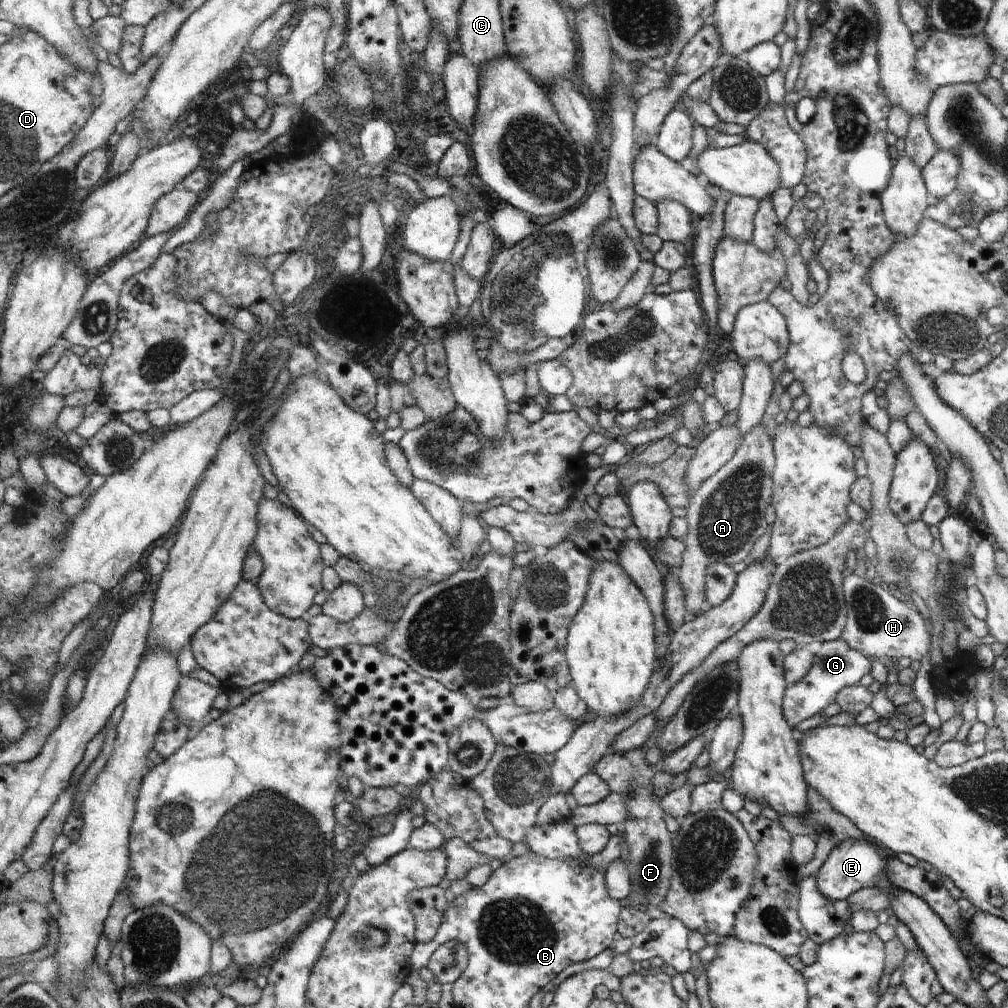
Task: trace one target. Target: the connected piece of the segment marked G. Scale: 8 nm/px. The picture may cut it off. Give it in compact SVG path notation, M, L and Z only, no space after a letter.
M841 638L824 641L812 655L811 666L803 679L784 691L781 711L785 723L794 730L802 720L819 715L835 701L836 695L842 689L857 685L862 676L870 674L872 661L862 653L850 650Z

